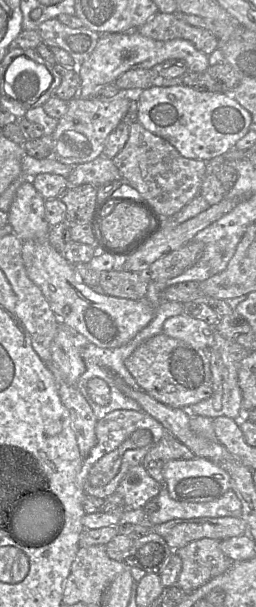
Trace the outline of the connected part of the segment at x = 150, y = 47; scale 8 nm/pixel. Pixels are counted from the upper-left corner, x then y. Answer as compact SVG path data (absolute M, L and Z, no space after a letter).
M137 31L122 33L101 33L98 43L91 55L78 65L80 86L78 96L91 98L96 88L109 83L115 83L123 73L134 69L151 69L152 67L170 59L183 60L189 72L202 73L210 66L208 55L199 51L191 42L183 39L157 41L145 37Z

